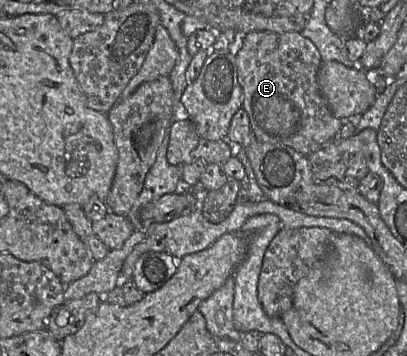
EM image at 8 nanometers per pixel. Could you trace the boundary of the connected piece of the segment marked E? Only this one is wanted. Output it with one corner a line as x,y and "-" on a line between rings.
252,31
240,38
235,58
238,82
243,89
242,108
247,113
251,130
259,142
288,146
307,157
322,144
338,136
342,121
332,114
320,92
317,73
322,60
310,39
299,32

